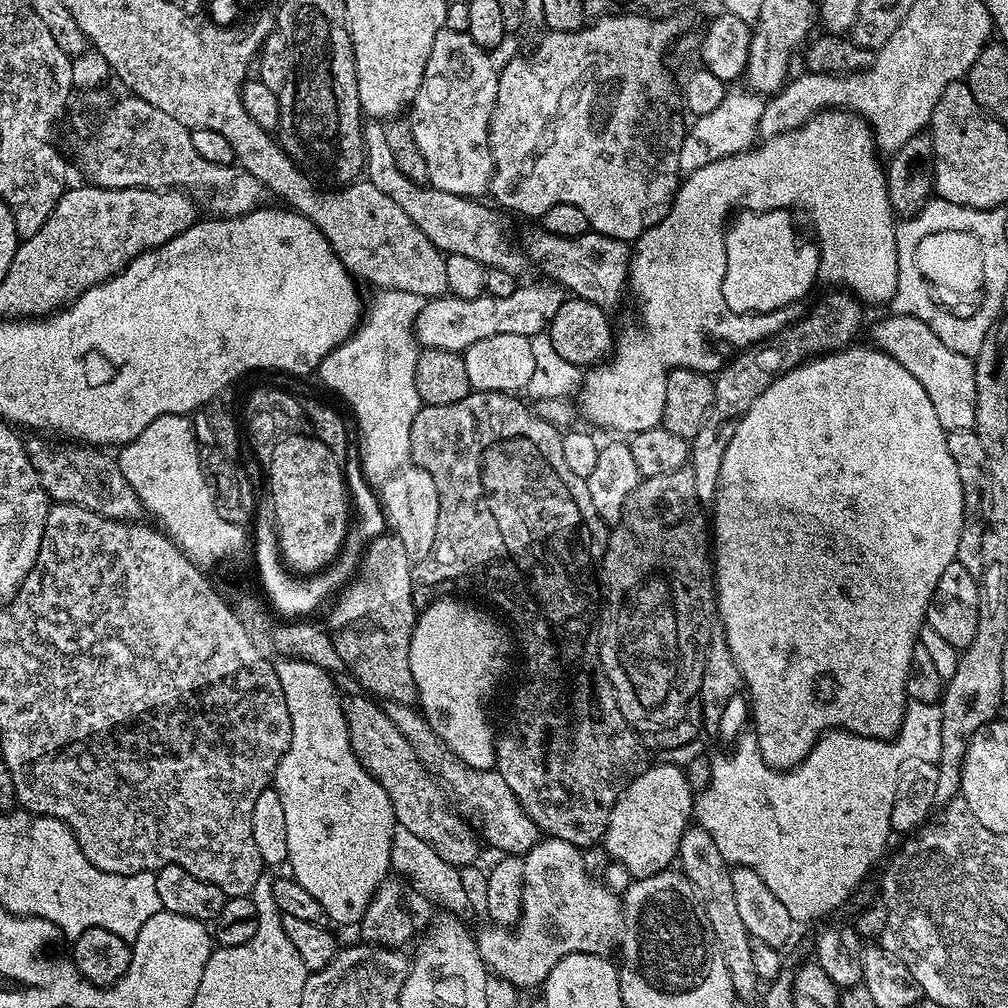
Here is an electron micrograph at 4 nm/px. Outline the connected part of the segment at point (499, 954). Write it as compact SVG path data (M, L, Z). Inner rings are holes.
M542 838L523 855L526 866L524 883L524 909L520 920L509 930L499 926L487 926L475 933L476 948L484 960L484 966L493 977L499 978L517 990L543 985L554 966L570 954L609 955L612 947L619 945L624 931L624 905L621 897L608 888L592 888L593 877L583 865L584 852L568 841Z

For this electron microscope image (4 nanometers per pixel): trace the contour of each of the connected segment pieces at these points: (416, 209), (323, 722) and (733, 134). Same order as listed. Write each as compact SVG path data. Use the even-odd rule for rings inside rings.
M374 118L367 119L362 126L364 134L364 172L366 179L382 190L382 194L390 194L402 210L430 238L434 247L441 252L453 256L466 254L485 268L501 268L515 277L521 275L524 267L529 267L530 261L521 245L516 244L512 232L508 229L509 217L495 207L487 208L480 204L479 199L446 194L442 190L429 186L424 182L417 182L400 175L394 162L394 153L386 141L384 124Z
M291 658L277 659L274 667L292 723L292 741L274 777L274 787L278 798L282 798L282 811L286 814L286 864L292 867L292 879L318 898L318 906L322 906L329 921L356 926L392 867L391 838L397 825L396 815L386 790L382 790L354 754L348 720L344 717L341 697L336 697L336 688L328 677L331 675L310 662Z
M744 86L733 87L726 94L726 98L722 98L722 106L714 110L714 114L702 114L695 117L687 125L684 134L680 155L681 173L693 172L710 162L718 162L722 158L753 147L760 131L760 119L765 103L765 97L761 93L753 92Z

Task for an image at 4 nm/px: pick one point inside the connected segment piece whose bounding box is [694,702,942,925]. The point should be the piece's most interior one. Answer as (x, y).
(812, 833)

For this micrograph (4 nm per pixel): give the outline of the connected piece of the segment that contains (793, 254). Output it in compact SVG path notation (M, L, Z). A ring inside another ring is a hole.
M789 209L744 210L739 215L727 225L722 245L722 250L726 254L726 266L720 277L724 295L723 307L737 314L767 314L795 305L795 300L802 299L815 284L818 284L819 247L811 239L808 241L800 237L800 232L792 221L793 213Z

